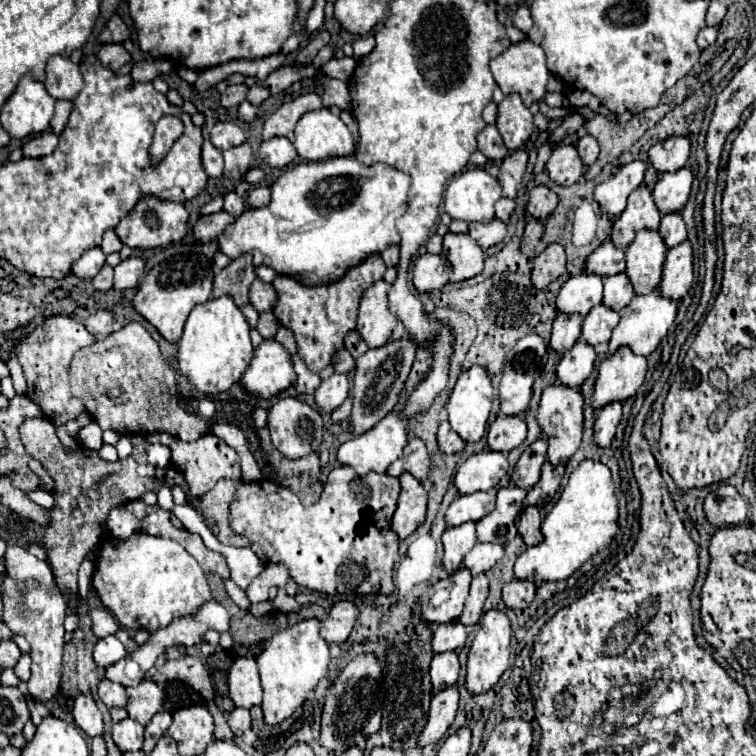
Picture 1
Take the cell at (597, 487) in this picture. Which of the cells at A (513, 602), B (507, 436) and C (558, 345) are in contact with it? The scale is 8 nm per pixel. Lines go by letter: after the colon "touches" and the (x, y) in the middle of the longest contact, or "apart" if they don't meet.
A: touches (524, 578)
B: apart
C: apart

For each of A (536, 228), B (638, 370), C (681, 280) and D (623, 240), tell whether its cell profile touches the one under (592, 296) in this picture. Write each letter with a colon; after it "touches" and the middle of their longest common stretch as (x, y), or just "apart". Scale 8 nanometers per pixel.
A: apart
B: apart
C: apart
D: apart

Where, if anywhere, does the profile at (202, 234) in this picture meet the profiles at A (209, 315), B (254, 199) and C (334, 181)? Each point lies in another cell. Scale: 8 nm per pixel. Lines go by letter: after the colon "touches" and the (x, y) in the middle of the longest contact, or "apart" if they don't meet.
A: apart
B: apart
C: touches (226, 228)

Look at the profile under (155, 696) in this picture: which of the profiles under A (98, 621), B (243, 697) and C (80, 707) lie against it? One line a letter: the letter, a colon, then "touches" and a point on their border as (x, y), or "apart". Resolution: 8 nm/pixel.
A: apart
B: apart
C: apart

